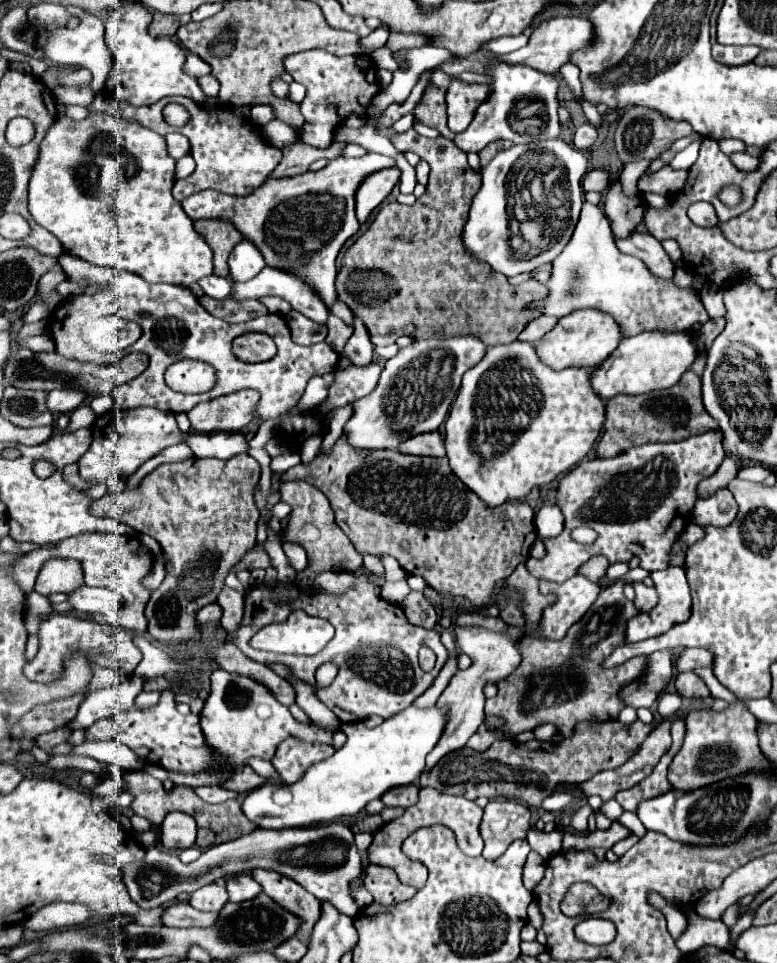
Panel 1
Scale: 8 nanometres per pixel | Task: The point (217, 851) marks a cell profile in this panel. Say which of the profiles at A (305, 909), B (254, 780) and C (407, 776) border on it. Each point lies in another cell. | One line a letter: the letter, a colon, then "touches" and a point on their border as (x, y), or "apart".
A: touches (291, 879)
B: apart
C: touches (270, 829)

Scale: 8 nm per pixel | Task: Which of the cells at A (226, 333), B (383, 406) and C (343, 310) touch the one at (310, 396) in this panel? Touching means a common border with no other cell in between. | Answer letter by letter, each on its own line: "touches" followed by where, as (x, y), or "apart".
A: touches (305, 388)
B: apart
C: apart

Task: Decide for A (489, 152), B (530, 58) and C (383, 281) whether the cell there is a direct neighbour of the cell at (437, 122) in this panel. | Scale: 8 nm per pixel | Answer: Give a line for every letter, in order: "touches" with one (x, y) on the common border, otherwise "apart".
A: apart
B: apart
C: touches (446, 137)

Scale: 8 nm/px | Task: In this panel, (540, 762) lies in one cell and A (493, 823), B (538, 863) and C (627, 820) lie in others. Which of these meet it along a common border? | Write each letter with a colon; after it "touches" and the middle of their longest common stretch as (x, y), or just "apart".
A: touches (511, 798)
B: apart
C: apart

